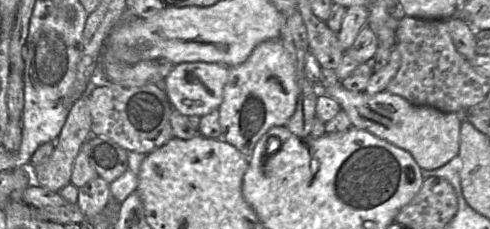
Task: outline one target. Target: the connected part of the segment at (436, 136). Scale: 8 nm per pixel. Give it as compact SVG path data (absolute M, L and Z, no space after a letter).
M341 82L329 88L317 86L319 94L336 100L346 112L351 126L370 132L387 142L409 152L418 166L434 170L448 163L459 152L459 132L462 117L459 113L443 112L432 106L413 105L399 95L383 91L375 95L345 89Z

